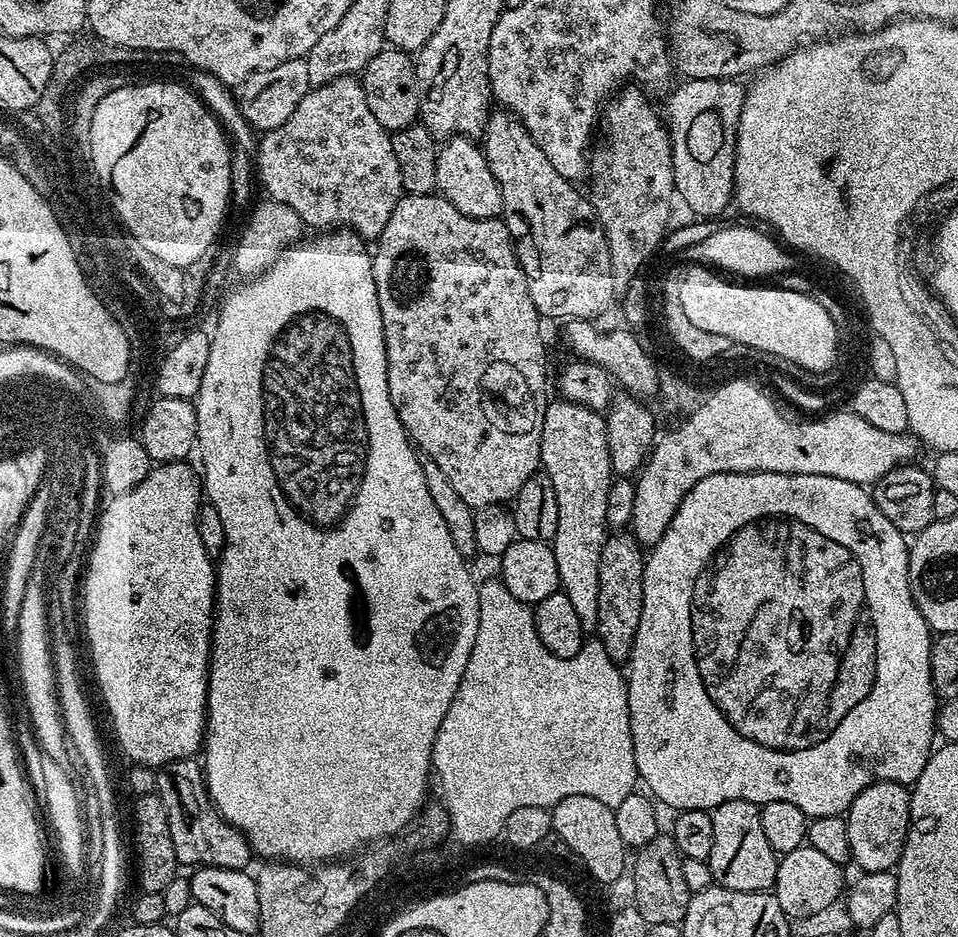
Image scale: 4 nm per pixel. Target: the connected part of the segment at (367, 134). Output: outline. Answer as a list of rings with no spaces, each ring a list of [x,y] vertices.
[[[339,76],[309,88],[302,102],[298,102],[294,114],[290,114],[282,126],[263,133],[259,140],[254,151],[254,172],[259,187],[261,184],[271,199],[286,202],[286,206],[297,212],[307,227],[309,224],[316,228],[312,230],[347,226],[365,242],[379,240],[382,230],[386,230],[386,222],[390,222],[390,214],[394,214],[394,206],[398,206],[405,190],[398,158],[394,154],[392,133],[384,129],[374,114],[370,114],[366,90],[356,76]]]

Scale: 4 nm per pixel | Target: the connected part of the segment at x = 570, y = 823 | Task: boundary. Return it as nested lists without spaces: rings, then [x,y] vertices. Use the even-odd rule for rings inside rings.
[[[578,795],[562,798],[562,802],[553,804],[550,811],[552,832],[560,835],[559,839],[562,842],[572,844],[580,855],[588,860],[588,866],[600,879],[611,880],[618,871],[626,870],[626,849],[621,836],[618,835],[618,825],[614,823],[613,809],[598,802],[598,798]]]

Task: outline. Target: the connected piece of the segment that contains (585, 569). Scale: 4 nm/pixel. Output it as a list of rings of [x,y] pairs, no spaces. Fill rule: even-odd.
[[[556,398],[544,410],[540,462],[558,498],[558,530],[550,541],[558,562],[559,591],[570,598],[581,629],[595,629],[598,618],[598,562],[606,539],[606,498],[614,479],[606,420],[599,411]]]

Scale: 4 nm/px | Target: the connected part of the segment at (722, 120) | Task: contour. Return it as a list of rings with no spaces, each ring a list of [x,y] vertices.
[[[685,79],[682,84],[678,85],[672,93],[664,100],[664,112],[662,111],[662,119],[668,129],[668,137],[672,139],[672,171],[676,174],[676,187],[674,189],[677,197],[684,199],[684,204],[692,212],[697,212],[700,216],[716,216],[719,212],[724,212],[734,200],[734,166],[736,165],[736,127],[740,121],[742,114],[742,106],[744,105],[745,85],[739,79],[717,79],[717,80],[690,80]]]

